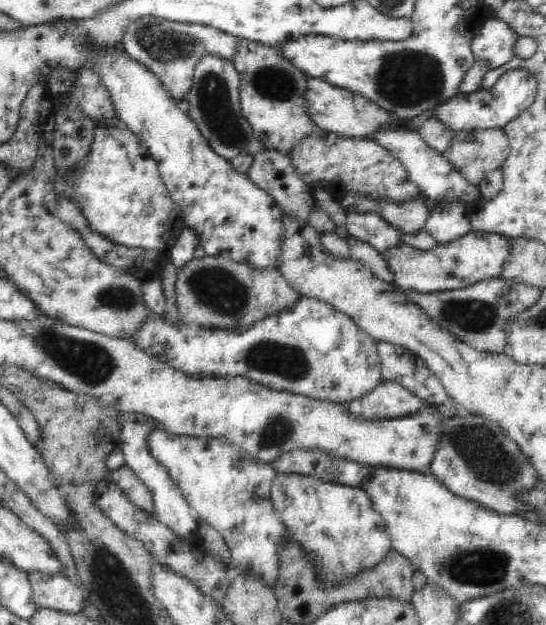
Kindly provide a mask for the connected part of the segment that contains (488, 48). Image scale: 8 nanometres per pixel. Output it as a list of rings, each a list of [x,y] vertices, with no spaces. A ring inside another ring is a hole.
[[[492,17],[471,37],[473,56],[488,61],[491,69],[497,69],[515,57],[513,47],[518,36],[507,23]]]

